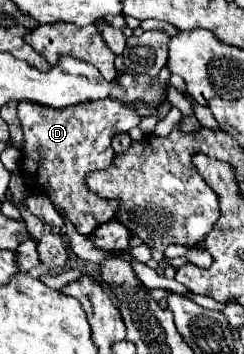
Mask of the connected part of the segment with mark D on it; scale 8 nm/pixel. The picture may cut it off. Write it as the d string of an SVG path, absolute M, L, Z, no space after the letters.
M20 100L18 118L22 122L26 146L20 170L30 190L46 194L84 236L112 220L118 202L92 194L84 178L88 172L106 170L112 164L112 136L138 126L142 116L138 116L134 108L122 108L118 100L92 100L90 104L76 104L74 108L42 108L40 104L30 104L30 100Z

